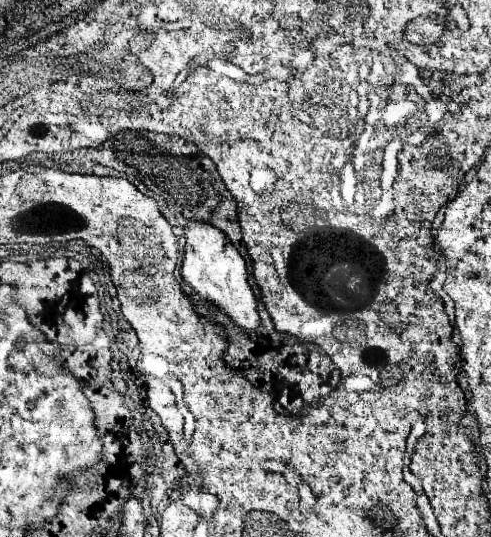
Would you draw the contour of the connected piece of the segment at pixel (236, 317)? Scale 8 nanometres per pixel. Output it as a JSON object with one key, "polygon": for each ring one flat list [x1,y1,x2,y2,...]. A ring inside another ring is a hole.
{"polygon":[[190,221,186,227,186,245,184,245,184,261,182,261,182,277,186,283,194,287,194,291,220,307,236,325,244,331,254,331,260,325,260,317,256,311,256,297,248,285,246,261,238,253,230,239,212,225,202,221]]}

